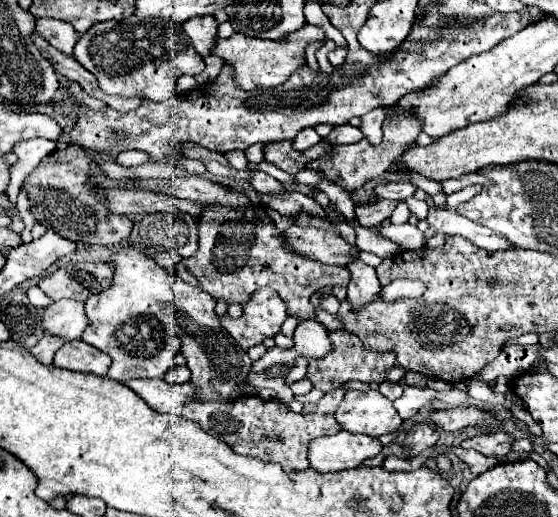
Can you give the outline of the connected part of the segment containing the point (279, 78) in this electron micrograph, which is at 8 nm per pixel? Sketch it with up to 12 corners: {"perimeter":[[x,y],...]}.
{"perimeter":[[305,24],[277,42],[233,34],[213,54],[243,90],[275,88],[325,42]]}

